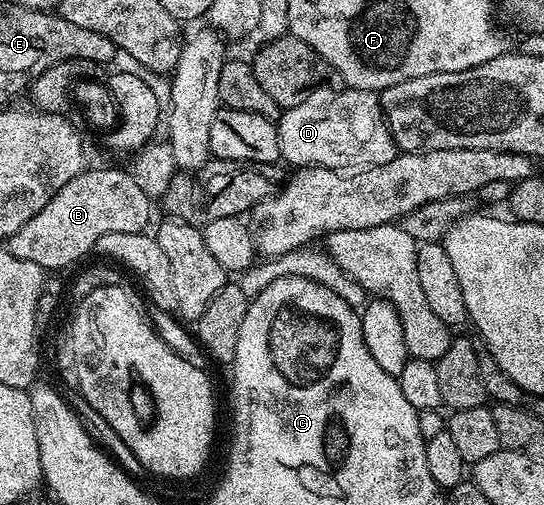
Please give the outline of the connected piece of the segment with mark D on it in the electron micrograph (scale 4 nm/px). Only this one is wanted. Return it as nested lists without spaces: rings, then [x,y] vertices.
[[[341,88],[336,94],[329,89],[312,90],[303,104],[288,107],[276,119],[280,161],[293,168],[322,166],[356,172],[366,166],[387,164],[397,157],[399,151],[381,110],[380,97],[372,90]]]

